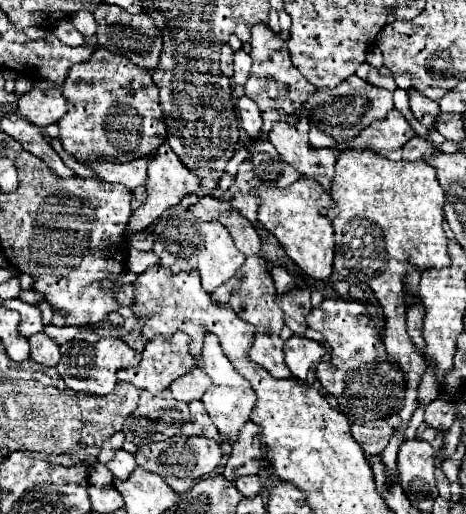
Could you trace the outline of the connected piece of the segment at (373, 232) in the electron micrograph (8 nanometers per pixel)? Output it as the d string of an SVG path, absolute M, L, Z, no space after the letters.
M344 149L338 155L336 161L336 175L334 185L330 189L330 195L336 201L336 207L328 211L328 217L334 225L336 233L336 249L334 249L334 271L346 279L348 283L364 283L368 285L378 303L384 307L386 315L386 335L384 335L384 347L392 363L400 367L404 373L406 383L406 397L402 407L398 409L398 417L402 421L400 429L394 431L390 437L390 443L380 453L380 459L386 467L386 475L390 479L398 479L398 447L404 441L404 431L410 425L412 413L418 405L418 383L426 371L426 359L414 349L410 343L410 337L406 335L406 291L404 291L404 275L410 271L410 267L418 267L420 271L430 267L448 267L450 257L446 253L446 235L442 229L444 223L444 191L436 179L436 171L426 161L408 163L408 161L390 161L382 157L378 151L372 149Z

